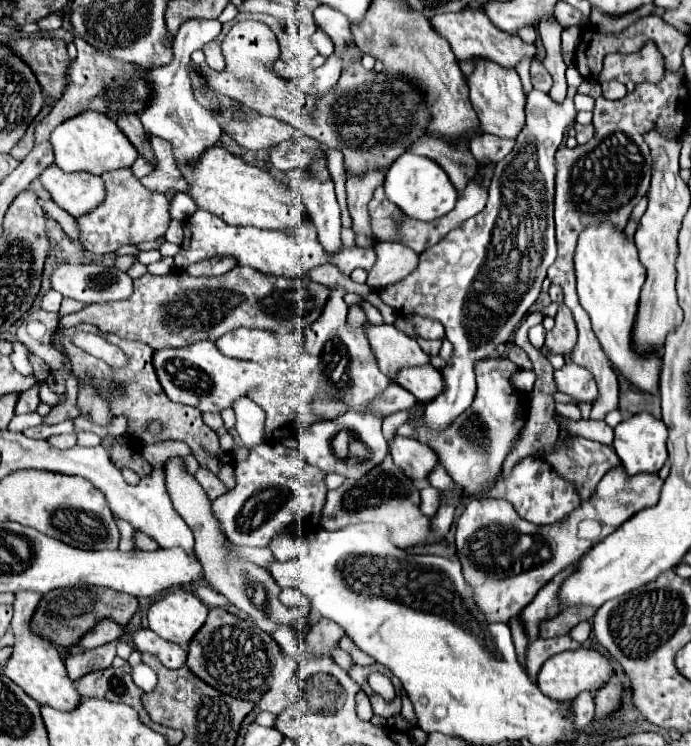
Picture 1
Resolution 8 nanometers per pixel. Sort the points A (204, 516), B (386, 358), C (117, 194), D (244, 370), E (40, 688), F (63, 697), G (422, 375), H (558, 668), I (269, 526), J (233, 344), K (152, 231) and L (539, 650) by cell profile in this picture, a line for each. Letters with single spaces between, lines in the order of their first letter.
A
B
C K
D
E F
G
H
I
J
L

